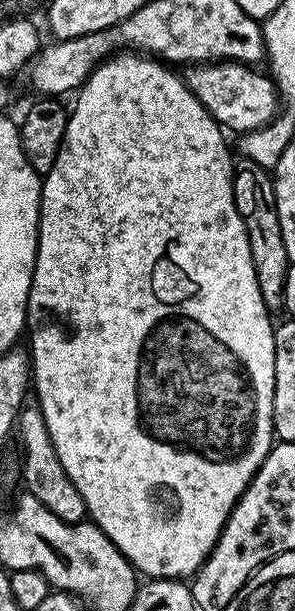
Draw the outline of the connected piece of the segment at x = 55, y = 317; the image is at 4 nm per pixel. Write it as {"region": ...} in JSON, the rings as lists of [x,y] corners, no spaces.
{"region":[[[120,52],[111,55],[106,62],[102,62],[90,76],[83,81],[77,93],[74,95],[76,106],[70,107],[67,115],[67,127],[61,148],[57,152],[57,160],[53,160],[53,168],[49,168],[47,174],[42,175],[43,194],[39,198],[39,251],[35,253],[35,275],[31,277],[31,291],[27,297],[27,321],[28,327],[35,329],[31,334],[31,372],[33,375],[33,394],[37,399],[37,405],[41,416],[45,416],[45,428],[49,428],[49,440],[53,440],[53,448],[57,448],[57,460],[61,460],[61,468],[65,468],[65,476],[73,480],[77,492],[87,505],[90,521],[113,540],[113,544],[120,552],[131,561],[140,575],[145,574],[148,579],[170,578],[187,580],[194,576],[203,566],[203,561],[211,555],[211,549],[217,544],[217,540],[223,531],[223,525],[233,512],[239,497],[245,492],[245,488],[253,480],[257,468],[265,460],[265,456],[271,451],[275,425],[273,424],[273,388],[275,387],[275,326],[271,322],[272,315],[269,313],[265,300],[261,296],[261,288],[257,284],[257,272],[253,268],[253,256],[249,248],[249,236],[245,232],[243,217],[239,214],[239,208],[235,205],[233,196],[233,157],[227,151],[227,142],[223,139],[224,127],[216,122],[215,118],[193,96],[186,81],[174,74],[170,65],[156,60],[151,56],[144,56],[139,52]]]}

